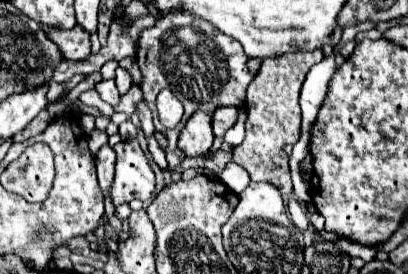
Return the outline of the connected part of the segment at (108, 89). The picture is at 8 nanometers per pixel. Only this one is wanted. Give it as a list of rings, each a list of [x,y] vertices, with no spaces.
[[[103,80],[103,82],[99,82],[99,84],[95,86],[95,90],[99,92],[101,100],[116,101],[116,106],[118,105],[120,95],[117,90],[117,86],[115,86],[115,80]]]

